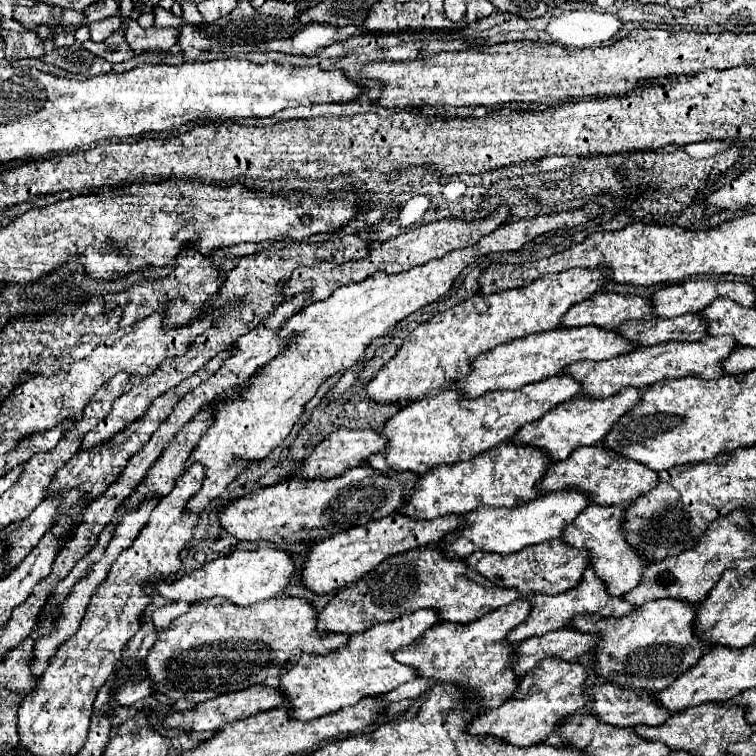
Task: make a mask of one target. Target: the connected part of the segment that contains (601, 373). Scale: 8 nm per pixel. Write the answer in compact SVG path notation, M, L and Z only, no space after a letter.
M705 336L695 342L677 342L671 340L667 344L655 344L647 348L639 348L627 356L617 356L609 360L583 360L579 364L571 364L565 368L565 374L573 376L583 384L583 392L587 396L605 398L619 392L625 386L651 386L665 378L681 378L681 376L699 376L703 380L715 380L725 374L721 362L735 350L735 338L731 336Z

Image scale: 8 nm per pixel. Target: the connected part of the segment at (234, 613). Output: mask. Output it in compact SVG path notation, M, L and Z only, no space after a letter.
M221 596L195 602L187 614L171 622L171 628L161 630L157 634L155 644L149 648L145 666L147 666L149 678L155 682L153 692L165 694L173 702L181 698L187 698L193 702L205 702L227 692L237 692L255 684L263 684L265 678L283 676L287 672L287 668L283 666L287 664L289 656L299 656L301 652L323 654L323 652L341 648L349 642L351 638L349 634L319 632L317 616L319 612L313 604L309 604L305 598L293 598L293 596L275 596L247 608L231 604L227 598L221 598Z

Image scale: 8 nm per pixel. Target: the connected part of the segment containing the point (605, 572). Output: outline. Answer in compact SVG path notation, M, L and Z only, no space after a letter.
M591 504L587 506L563 532L563 540L575 548L587 548L591 552L591 566L595 568L597 576L607 582L609 592L615 596L621 596L629 590L633 590L641 576L645 574L645 568L649 568L649 560L627 542L625 538L625 520L627 508L623 504L613 504L613 506L601 506L601 504Z

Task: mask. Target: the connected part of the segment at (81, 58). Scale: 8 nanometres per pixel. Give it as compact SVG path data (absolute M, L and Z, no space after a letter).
M75 42L73 46L65 46L65 48L55 48L49 56L45 56L45 60L49 64L55 64L67 72L73 72L73 74L83 74L91 68L95 56L91 52L87 52L83 48L83 44Z

